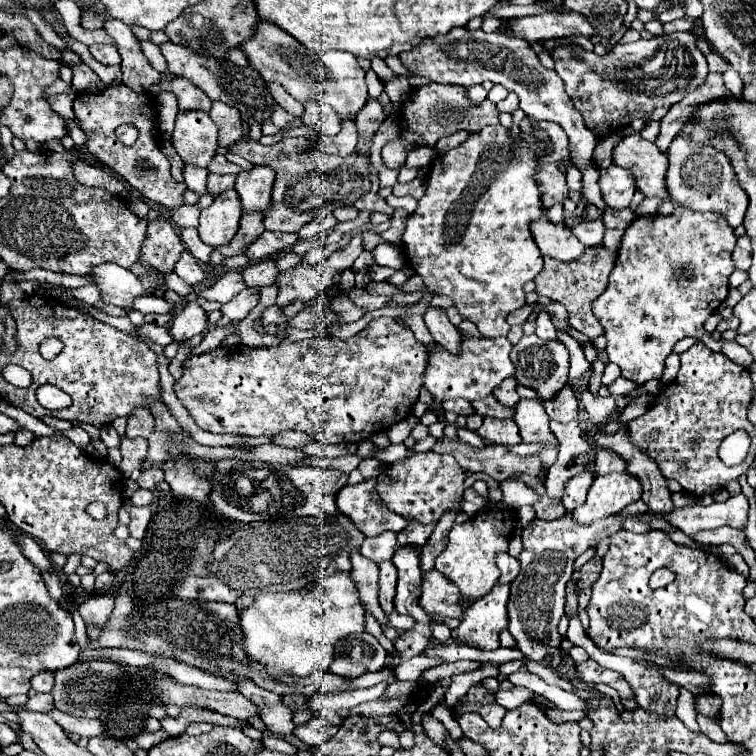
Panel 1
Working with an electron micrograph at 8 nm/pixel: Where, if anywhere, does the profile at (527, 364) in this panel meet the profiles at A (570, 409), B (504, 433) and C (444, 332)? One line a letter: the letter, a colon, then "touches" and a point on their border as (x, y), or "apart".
A: touches (559, 391)
B: apart
C: apart

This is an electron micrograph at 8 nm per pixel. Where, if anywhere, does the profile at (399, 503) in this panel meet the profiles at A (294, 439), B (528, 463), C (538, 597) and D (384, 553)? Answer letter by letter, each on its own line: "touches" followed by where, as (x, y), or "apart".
A: apart
B: touches (454, 457)
C: apart
D: apart

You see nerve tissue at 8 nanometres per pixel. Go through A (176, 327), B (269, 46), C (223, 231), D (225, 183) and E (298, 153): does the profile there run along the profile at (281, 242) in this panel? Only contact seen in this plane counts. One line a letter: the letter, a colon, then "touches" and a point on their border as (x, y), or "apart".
A: apart
B: apart
C: apart
D: apart
E: touches (280, 231)

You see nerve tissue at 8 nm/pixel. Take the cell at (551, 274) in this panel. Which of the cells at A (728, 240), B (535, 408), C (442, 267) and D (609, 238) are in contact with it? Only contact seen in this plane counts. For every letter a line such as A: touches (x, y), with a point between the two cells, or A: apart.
A: touches (601, 293)
B: apart
C: touches (541, 269)
D: touches (607, 248)

